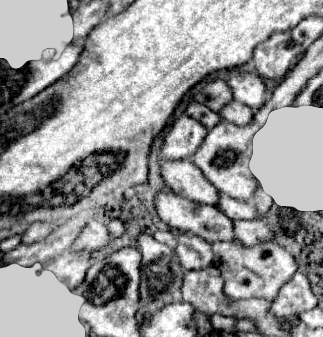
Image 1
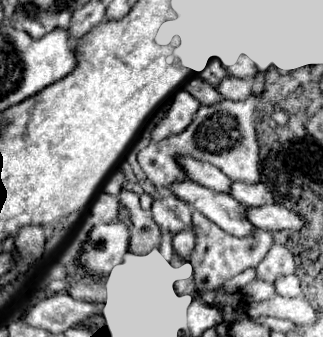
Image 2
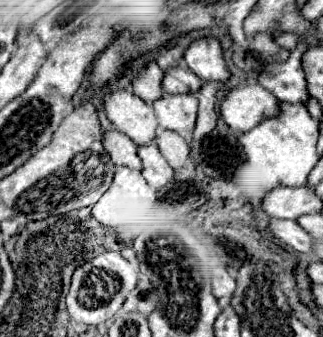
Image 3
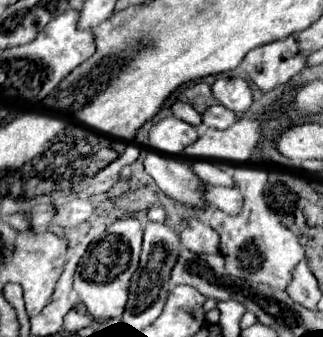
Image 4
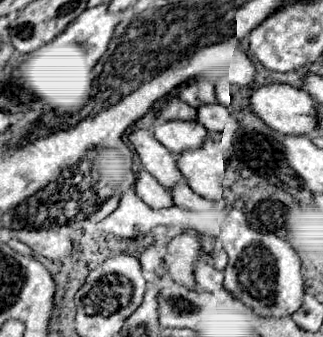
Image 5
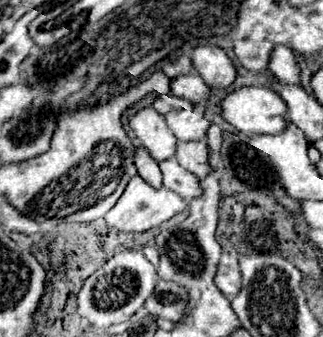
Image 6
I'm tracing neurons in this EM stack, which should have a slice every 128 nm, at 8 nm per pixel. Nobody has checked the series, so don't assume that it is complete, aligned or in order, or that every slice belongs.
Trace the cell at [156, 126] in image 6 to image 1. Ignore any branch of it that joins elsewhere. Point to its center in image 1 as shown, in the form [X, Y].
[180, 176]

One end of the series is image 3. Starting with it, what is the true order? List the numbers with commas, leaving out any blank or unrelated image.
3, 6, 5, 4, 1, 2

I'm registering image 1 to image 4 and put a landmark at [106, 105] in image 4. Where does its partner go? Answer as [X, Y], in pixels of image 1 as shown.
[114, 99]

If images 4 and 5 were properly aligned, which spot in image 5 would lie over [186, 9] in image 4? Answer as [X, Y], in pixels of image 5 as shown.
[196, 9]

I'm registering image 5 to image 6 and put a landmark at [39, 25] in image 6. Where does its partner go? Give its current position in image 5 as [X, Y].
[29, 32]

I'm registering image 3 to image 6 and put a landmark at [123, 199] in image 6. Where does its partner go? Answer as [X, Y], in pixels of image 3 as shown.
[113, 194]

